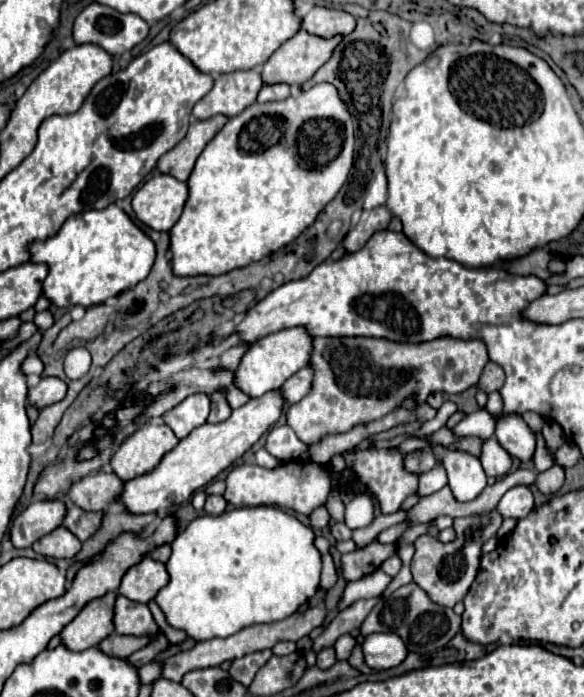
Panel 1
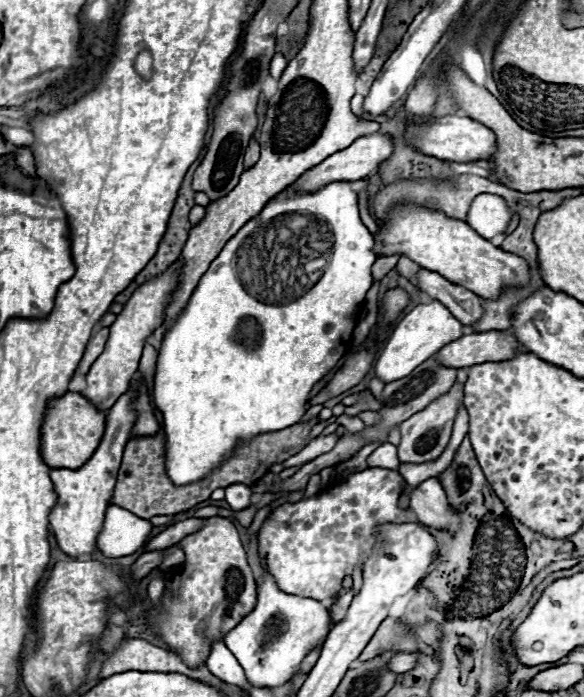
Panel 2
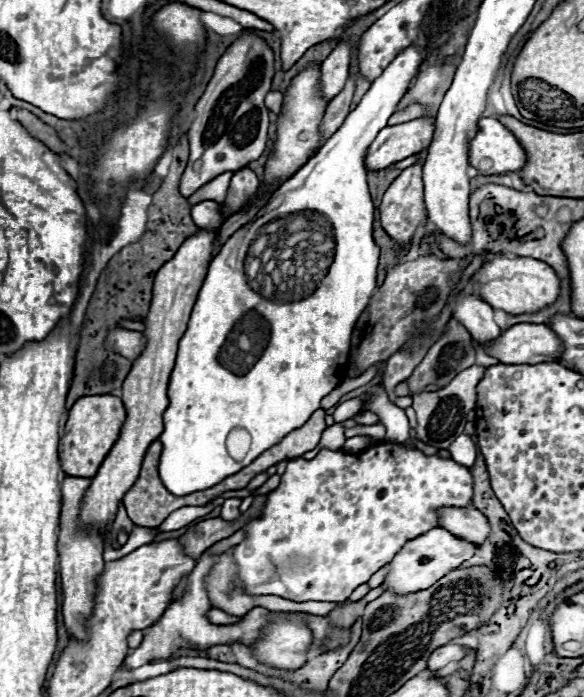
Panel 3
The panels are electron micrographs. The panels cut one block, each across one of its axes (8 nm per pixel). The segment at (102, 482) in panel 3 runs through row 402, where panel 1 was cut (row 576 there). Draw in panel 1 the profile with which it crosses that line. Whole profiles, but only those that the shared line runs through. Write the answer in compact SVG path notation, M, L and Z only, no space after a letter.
M146 556L140 564L132 566L120 584L120 594L126 596L128 600L148 604L162 586L168 582L168 572L162 562L152 560Z

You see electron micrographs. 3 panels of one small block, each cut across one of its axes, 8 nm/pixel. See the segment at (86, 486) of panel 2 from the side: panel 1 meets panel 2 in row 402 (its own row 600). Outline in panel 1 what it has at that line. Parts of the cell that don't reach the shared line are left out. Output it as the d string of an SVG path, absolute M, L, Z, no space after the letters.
M116 596L114 604L114 632L128 636L144 636L158 632L158 624L154 622L146 604L132 602L124 596Z

